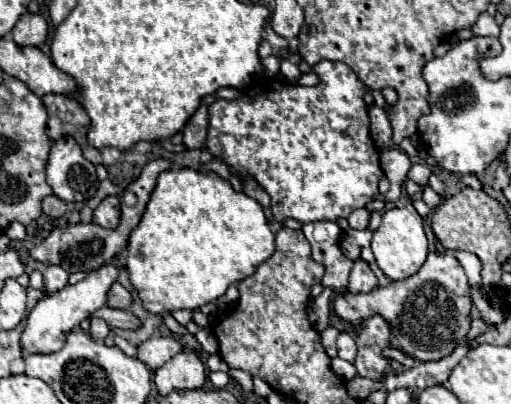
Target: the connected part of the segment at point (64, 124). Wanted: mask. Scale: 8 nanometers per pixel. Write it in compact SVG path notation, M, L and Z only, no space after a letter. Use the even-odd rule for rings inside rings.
M48 93L42 97L42 103L48 111L48 127L46 127L48 137L52 141L58 141L60 137L74 137L74 141L82 147L82 153L88 161L92 161L94 165L102 163L100 151L88 145L86 127L88 127L90 119L88 119L86 111L82 109L82 105L78 103L78 99L68 97L68 95Z

